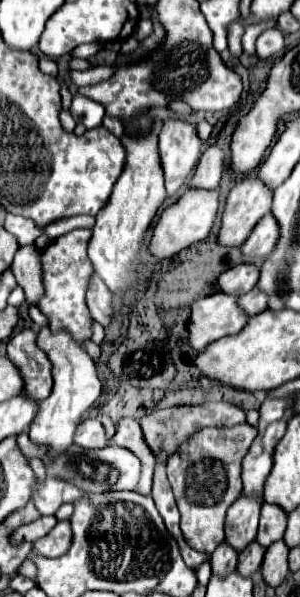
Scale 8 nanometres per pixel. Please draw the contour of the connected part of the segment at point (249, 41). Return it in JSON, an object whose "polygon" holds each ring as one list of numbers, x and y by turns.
{"polygon":[[260,22,259,24,252,24,245,28,244,35,242,37,242,47,247,53,255,54,255,42,261,32,273,28,277,25,277,22]]}

